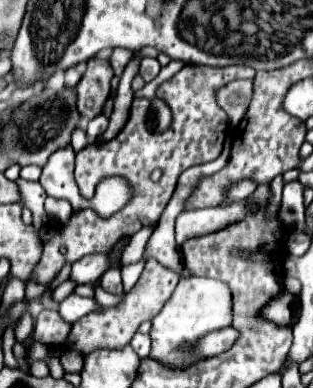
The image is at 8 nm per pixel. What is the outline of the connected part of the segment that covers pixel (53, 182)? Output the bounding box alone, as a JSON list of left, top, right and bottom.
[40,147,88,211]

